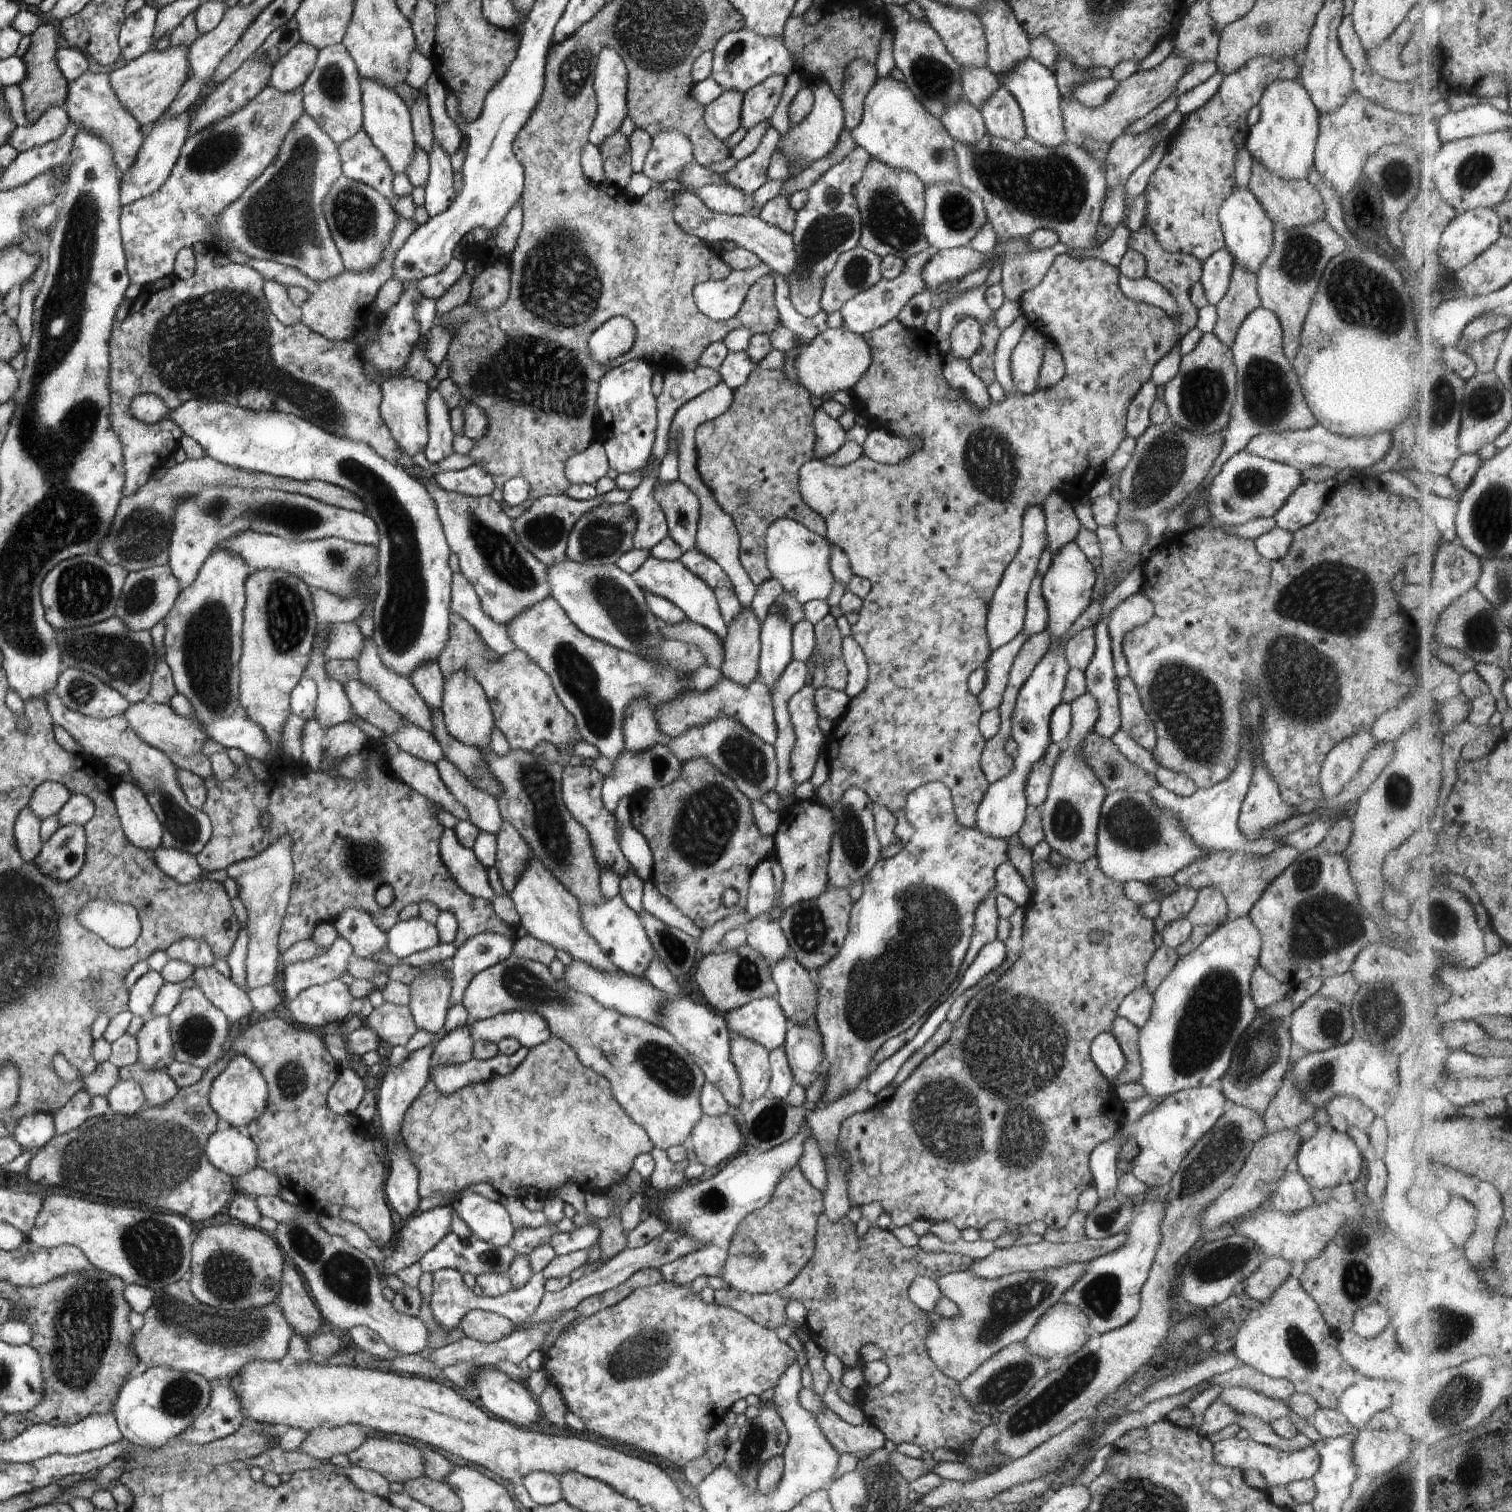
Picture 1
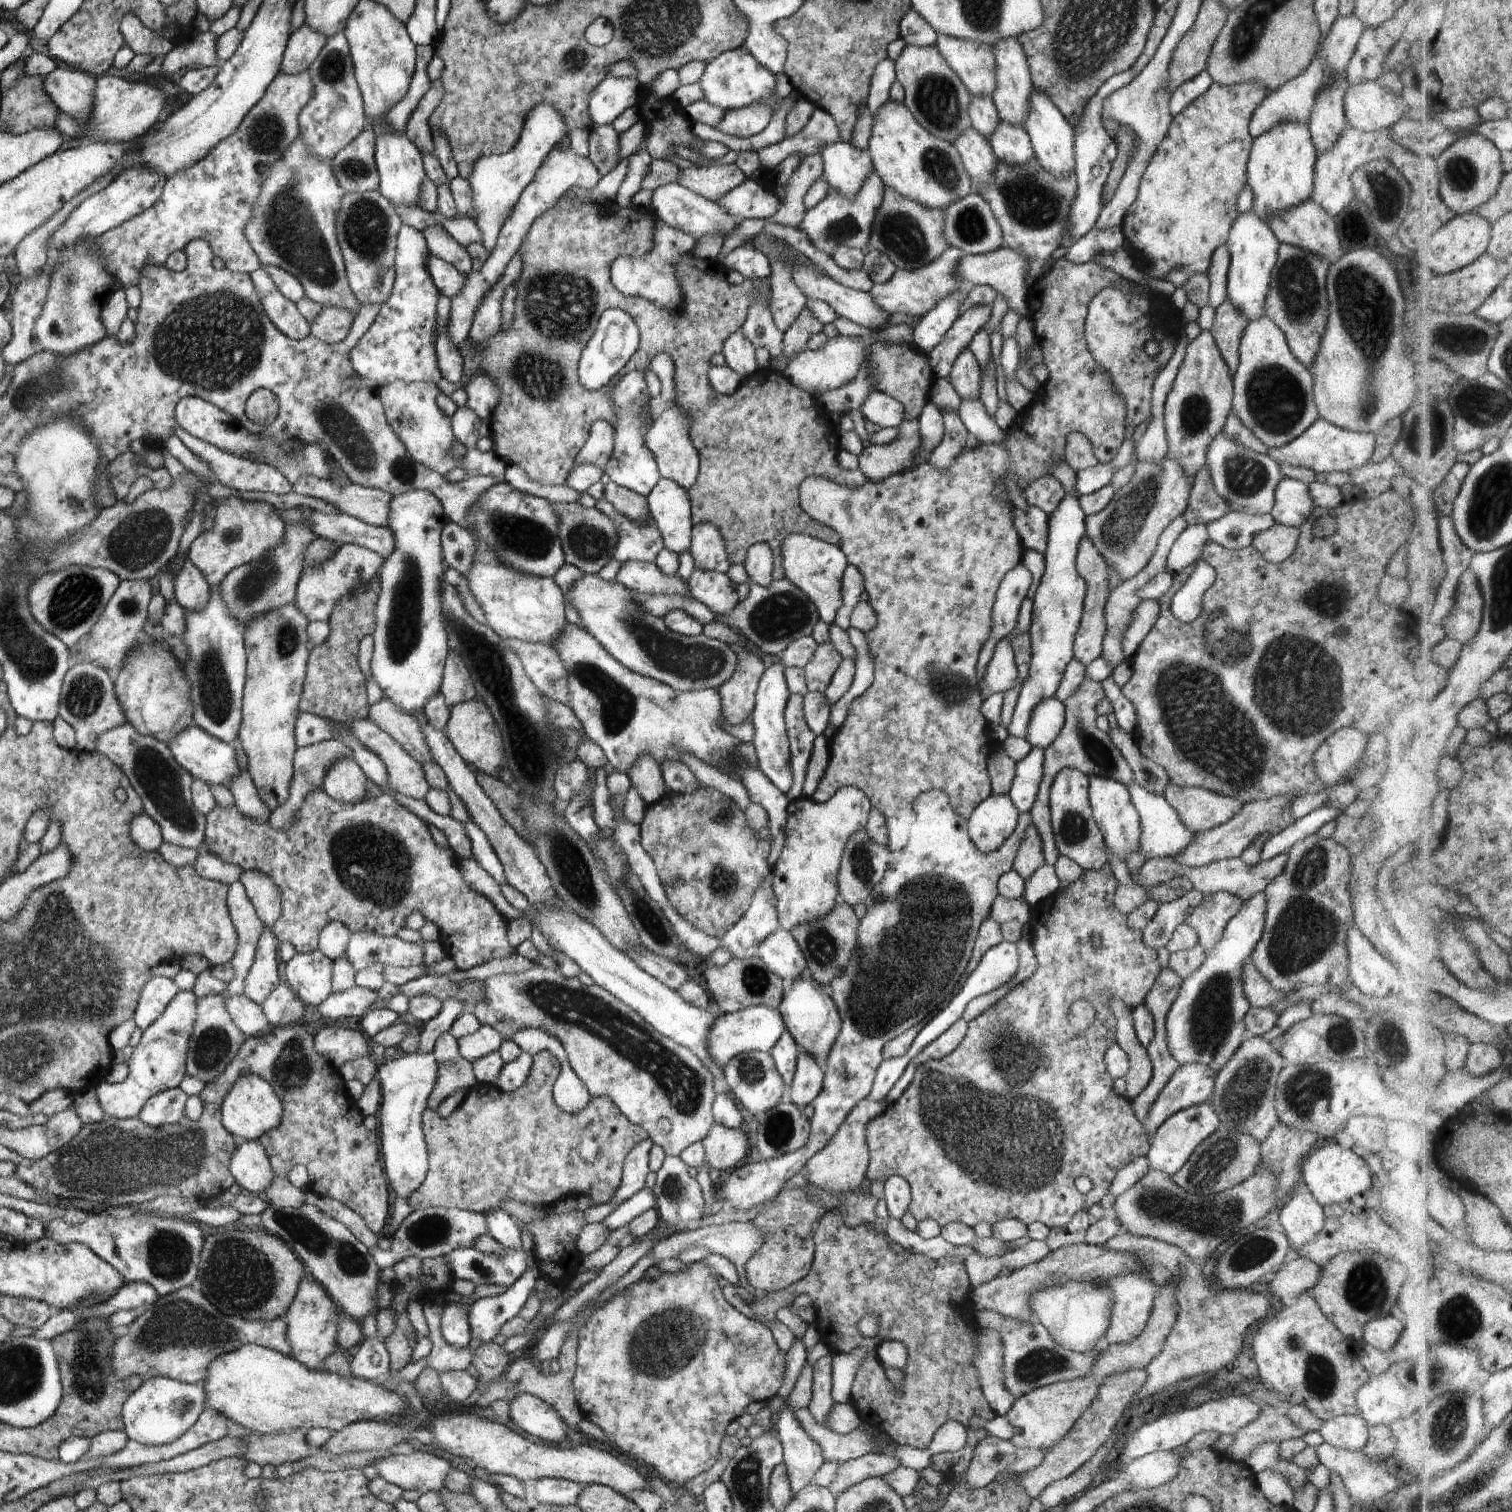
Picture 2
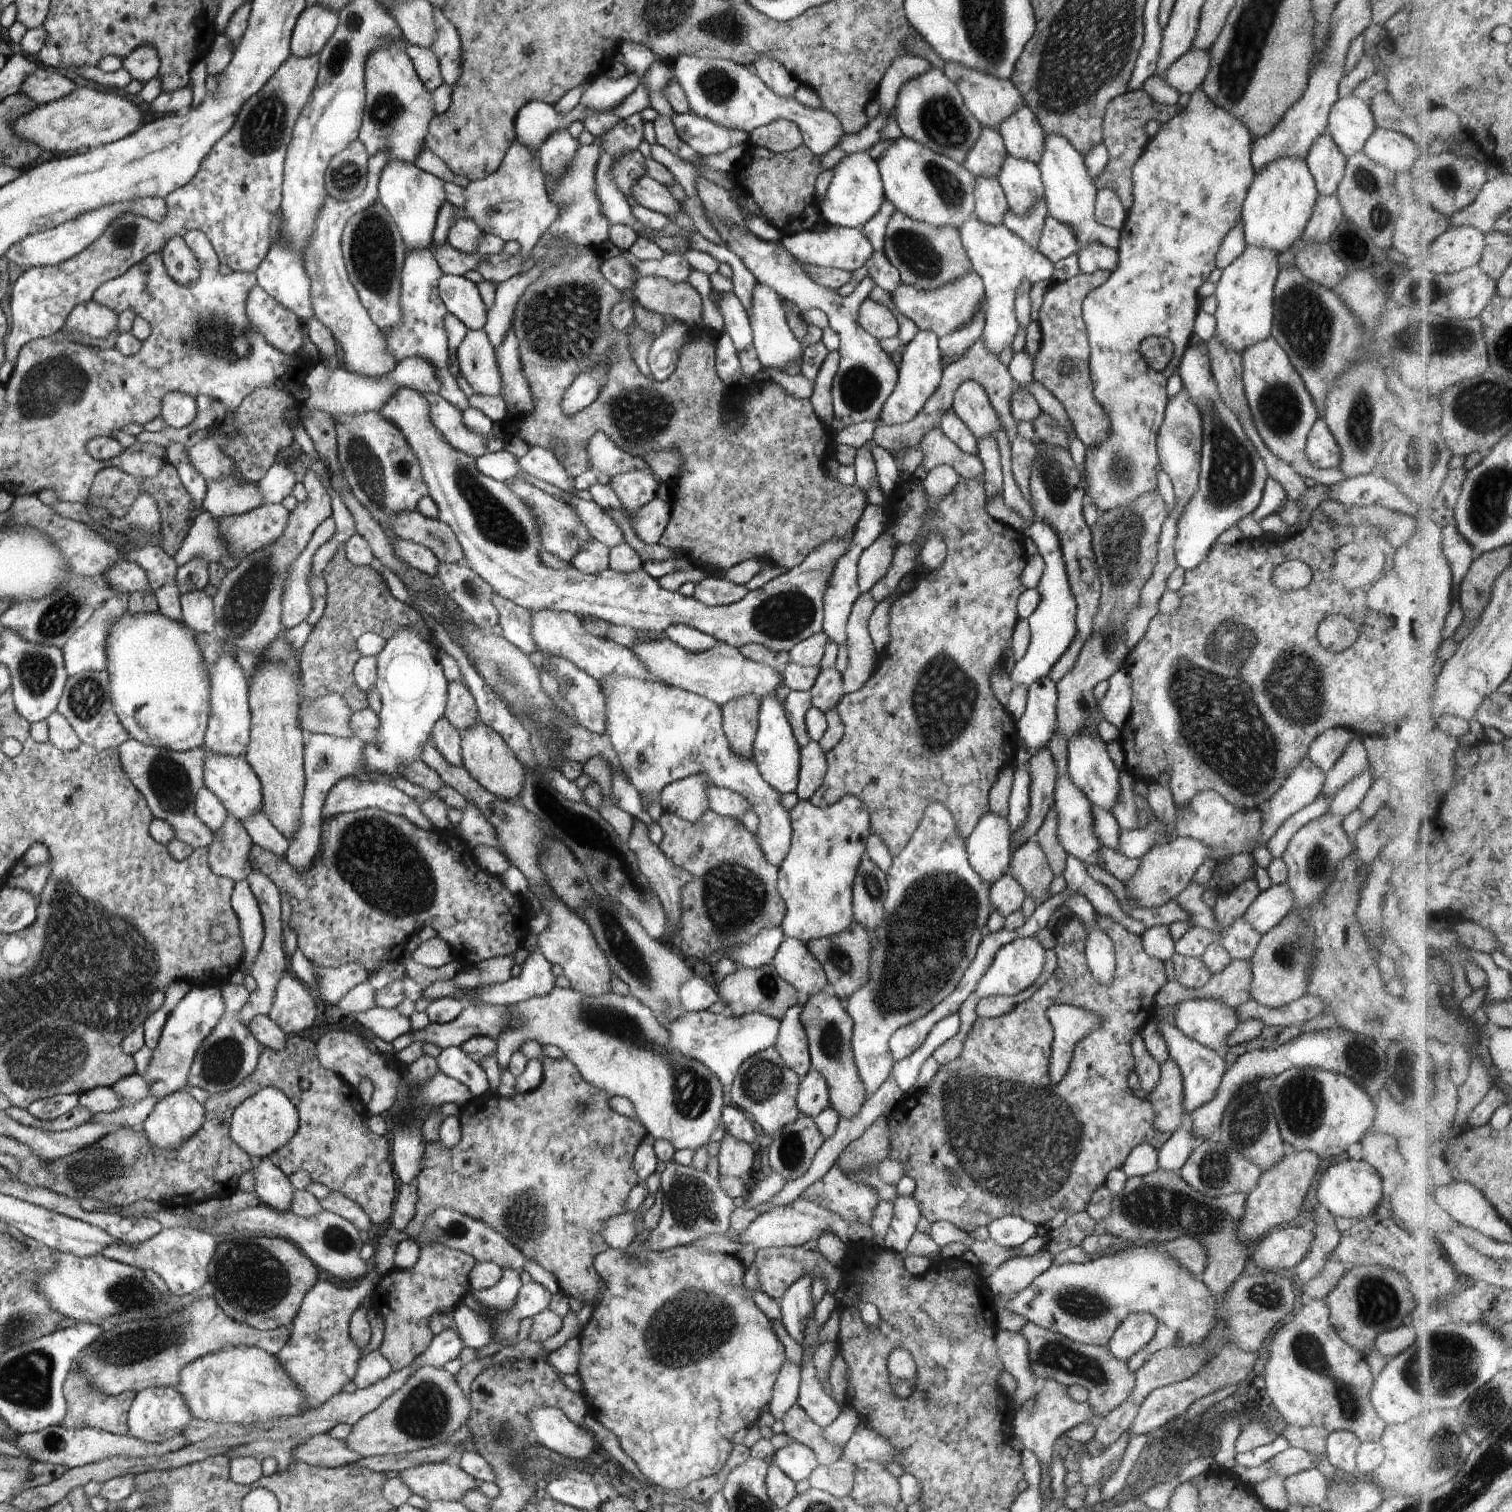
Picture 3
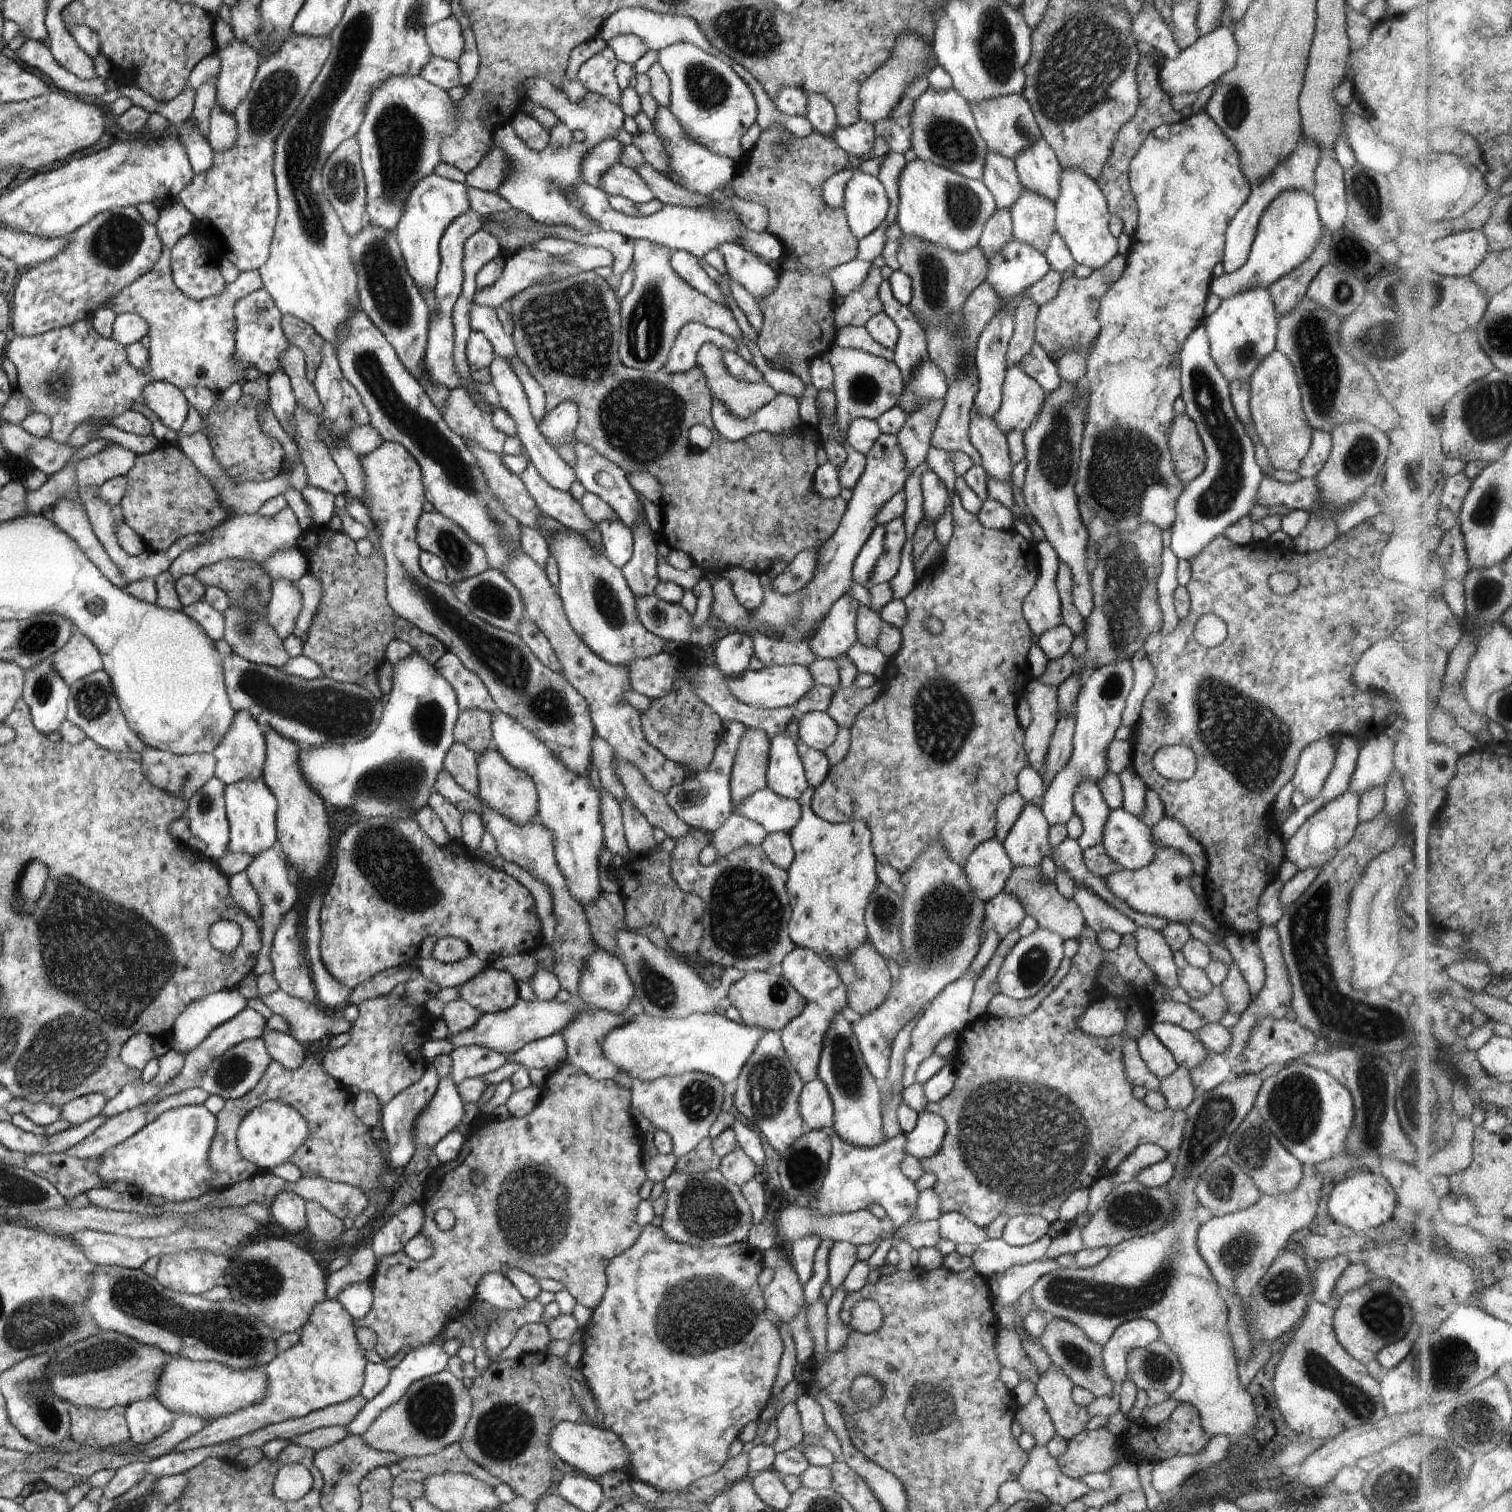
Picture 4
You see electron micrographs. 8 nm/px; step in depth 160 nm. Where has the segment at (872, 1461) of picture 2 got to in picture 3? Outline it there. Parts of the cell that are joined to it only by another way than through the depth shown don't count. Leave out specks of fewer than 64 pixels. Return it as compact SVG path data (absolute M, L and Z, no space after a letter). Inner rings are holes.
M834 1461L829 1465L818 1465L810 1474L808 1482L815 1489L820 1489L842 1500L849 1496L854 1484L855 1464L843 1461Z

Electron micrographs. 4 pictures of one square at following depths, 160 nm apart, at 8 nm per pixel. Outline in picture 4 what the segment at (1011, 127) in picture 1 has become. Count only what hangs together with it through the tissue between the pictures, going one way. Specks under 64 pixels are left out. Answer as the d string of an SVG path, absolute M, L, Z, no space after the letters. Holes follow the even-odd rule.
M1024 188L1009 211L1013 238L1018 242L1026 242L1028 246L1043 254L1050 234L1056 232L1054 212L1054 203L1036 194L1034 190Z

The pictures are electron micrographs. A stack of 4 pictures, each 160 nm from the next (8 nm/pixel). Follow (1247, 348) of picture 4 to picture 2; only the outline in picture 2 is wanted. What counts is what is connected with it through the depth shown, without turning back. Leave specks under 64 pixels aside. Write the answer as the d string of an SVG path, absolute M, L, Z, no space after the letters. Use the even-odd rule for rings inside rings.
M1250 210L1234 219L1226 244L1231 254L1226 279L1227 302L1239 311L1248 323L1266 317L1265 300L1270 288L1271 272L1278 258L1278 239L1268 224Z

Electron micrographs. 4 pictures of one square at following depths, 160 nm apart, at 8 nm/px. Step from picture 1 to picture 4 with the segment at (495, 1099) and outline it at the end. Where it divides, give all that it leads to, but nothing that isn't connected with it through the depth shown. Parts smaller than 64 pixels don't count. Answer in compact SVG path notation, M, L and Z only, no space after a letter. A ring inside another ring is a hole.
M561 1063L554 1072L549 1073L546 1080L544 1080L540 1092L542 1094L538 1098L536 1108L530 1114L526 1114L526 1116L521 1118L513 1118L511 1115L505 1114L504 1111L492 1119L479 1113L478 1118L476 1118L476 1124L470 1128L470 1136L466 1138L458 1158L453 1162L448 1162L448 1164L440 1164L430 1174L429 1180L424 1184L425 1190L419 1201L423 1211L423 1221L419 1233L424 1234L432 1242L434 1246L432 1256L417 1262L410 1259L404 1251L399 1251L375 1260L376 1266L374 1268L376 1270L374 1270L374 1276L372 1276L370 1284L370 1289L373 1293L372 1310L364 1318L360 1318L360 1320L354 1319L354 1329L370 1328L374 1330L374 1333L377 1335L374 1353L381 1357L384 1362L394 1358L406 1346L409 1346L411 1350L416 1350L419 1347L432 1343L432 1340L440 1334L448 1322L452 1320L460 1321L464 1314L470 1312L470 1306L474 1304L475 1300L476 1286L478 1286L480 1278L484 1274L488 1274L488 1272L498 1272L498 1274L506 1275L510 1268L522 1268L524 1272L528 1272L536 1280L554 1279L564 1284L565 1290L577 1303L594 1310L602 1302L602 1298L607 1290L605 1271L608 1262L629 1250L640 1237L642 1229L638 1228L638 1224L636 1224L636 1208L641 1202L639 1198L640 1188L648 1178L641 1162L644 1144L643 1133L629 1114L631 1092L626 1090L626 1088L620 1088L613 1079L594 1081L584 1074L582 1070L574 1068L572 1064L565 1063ZM472 1172L484 1174L481 1185L472 1183ZM443 1208L452 1212L455 1218L454 1227L446 1232L442 1232L442 1230L437 1228L434 1221L436 1212Z

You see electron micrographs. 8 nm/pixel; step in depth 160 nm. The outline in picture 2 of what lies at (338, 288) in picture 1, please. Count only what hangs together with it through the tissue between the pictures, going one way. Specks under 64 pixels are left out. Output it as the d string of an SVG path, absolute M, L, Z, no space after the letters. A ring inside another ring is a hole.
M322 308L315 320L310 323L311 335L329 345L342 342L352 327L353 314L346 309Z

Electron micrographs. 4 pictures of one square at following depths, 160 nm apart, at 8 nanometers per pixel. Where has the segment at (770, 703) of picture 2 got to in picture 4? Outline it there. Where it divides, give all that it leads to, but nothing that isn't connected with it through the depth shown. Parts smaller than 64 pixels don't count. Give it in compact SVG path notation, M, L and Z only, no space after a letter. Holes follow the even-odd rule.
M786 732L768 740L766 784L775 794L796 800L809 788L796 742Z

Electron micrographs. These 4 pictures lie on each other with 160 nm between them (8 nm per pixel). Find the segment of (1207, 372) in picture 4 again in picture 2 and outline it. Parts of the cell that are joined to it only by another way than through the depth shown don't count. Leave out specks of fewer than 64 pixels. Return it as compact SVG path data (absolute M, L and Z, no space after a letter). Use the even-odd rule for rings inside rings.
M1220 431L1218 436L1210 441L1205 465L1215 492L1227 502L1231 511L1249 515L1271 514L1276 485L1284 478L1278 462L1270 455L1256 453L1255 450L1234 442L1234 439L1228 438L1227 434ZM1205 524L1186 525L1168 553L1167 570L1172 574L1178 574L1186 566L1197 564L1201 558L1203 546L1208 540L1210 538Z

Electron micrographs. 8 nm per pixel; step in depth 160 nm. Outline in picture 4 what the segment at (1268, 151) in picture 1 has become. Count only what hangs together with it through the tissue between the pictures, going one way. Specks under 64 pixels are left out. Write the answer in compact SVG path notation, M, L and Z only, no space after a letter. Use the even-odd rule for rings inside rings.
M1304 190L1282 192L1262 212L1248 262L1227 276L1213 277L1208 292L1221 300L1226 300L1248 288L1256 286L1268 288L1280 276L1289 275L1294 268L1302 266L1302 262L1306 262L1306 258L1310 258L1310 254L1316 250L1320 238L1322 238L1322 224L1313 194L1308 194Z

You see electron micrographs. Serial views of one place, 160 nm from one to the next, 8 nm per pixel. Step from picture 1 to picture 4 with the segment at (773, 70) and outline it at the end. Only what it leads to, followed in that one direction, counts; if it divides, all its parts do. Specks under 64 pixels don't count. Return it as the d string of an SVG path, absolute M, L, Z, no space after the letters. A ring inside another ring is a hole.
M680 42L657 52L656 62L670 78L670 112L680 122L688 138L714 154L734 160L743 157L740 138L757 123L758 106L752 88L724 60L704 50ZM858 120L853 126L836 124L836 128L832 132L832 138L829 140L825 140L819 135L815 135L815 137L826 143L830 141L837 144L838 149L844 150L846 155L852 157L866 156L872 150L872 144L876 139L873 125L866 120Z

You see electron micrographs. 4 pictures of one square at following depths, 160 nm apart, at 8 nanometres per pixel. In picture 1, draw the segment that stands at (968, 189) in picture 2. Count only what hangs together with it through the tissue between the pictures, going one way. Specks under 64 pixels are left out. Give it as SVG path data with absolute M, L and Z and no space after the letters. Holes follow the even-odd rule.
M892 76L883 80L876 80L874 86L869 90L866 98L863 102L863 117L861 118L860 124L851 131L852 138L857 142L858 146L862 147L872 159L879 160L894 170L903 170L908 173L914 174L923 181L925 188L937 185L938 183L953 183L954 181L959 182L959 170L957 165L956 153L954 150L955 140L946 132L944 125L940 119L934 118L923 106L918 102L918 99L911 93L909 86L905 82L896 81Z

